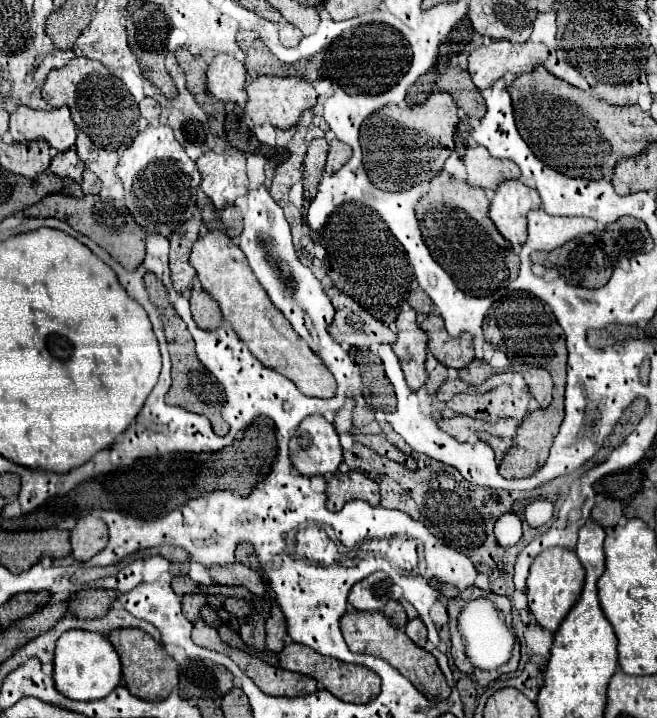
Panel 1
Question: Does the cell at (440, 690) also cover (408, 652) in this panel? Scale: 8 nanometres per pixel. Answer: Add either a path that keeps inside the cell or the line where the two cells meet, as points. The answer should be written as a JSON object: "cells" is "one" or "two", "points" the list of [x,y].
{"cells":"one","points":[[436,690]]}

